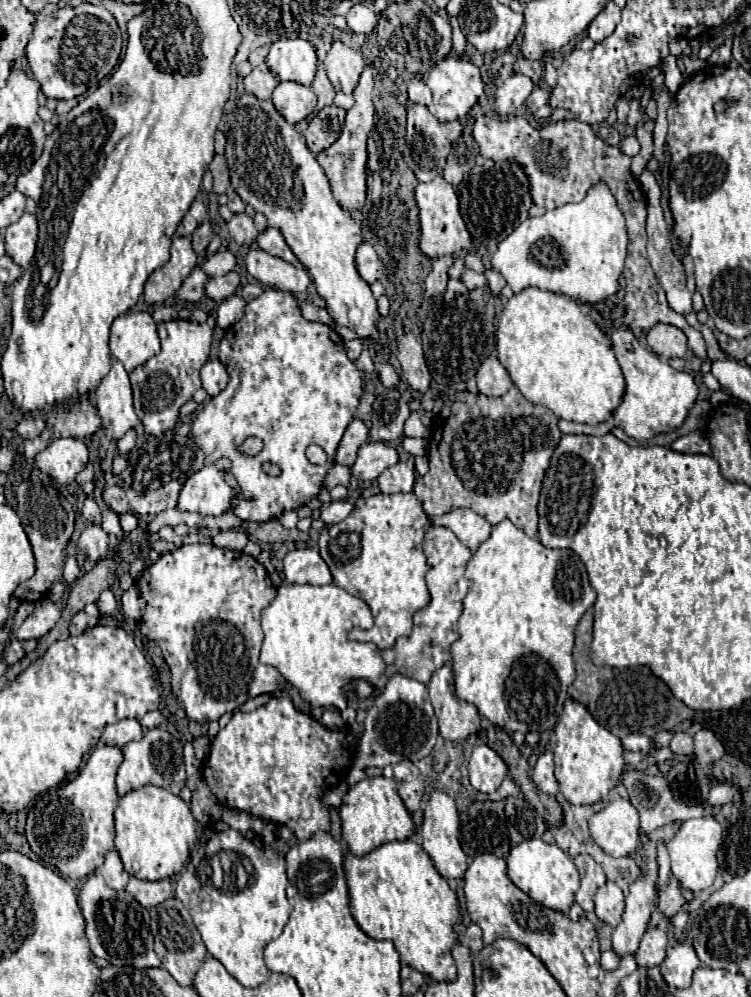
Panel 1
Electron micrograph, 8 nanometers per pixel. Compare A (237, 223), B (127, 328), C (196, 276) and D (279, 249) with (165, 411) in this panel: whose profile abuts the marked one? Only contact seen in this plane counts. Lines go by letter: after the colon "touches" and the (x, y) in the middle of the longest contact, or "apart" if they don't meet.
A: apart
B: touches (153, 355)
C: apart
D: apart

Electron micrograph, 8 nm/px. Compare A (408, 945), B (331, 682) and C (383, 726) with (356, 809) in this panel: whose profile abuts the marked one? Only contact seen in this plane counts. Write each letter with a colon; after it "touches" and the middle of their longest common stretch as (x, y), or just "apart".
A: touches (378, 847)
B: apart
C: touches (358, 782)

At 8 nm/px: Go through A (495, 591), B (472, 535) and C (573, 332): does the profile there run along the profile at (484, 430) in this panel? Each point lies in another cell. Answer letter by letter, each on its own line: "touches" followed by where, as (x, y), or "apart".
A: touches (516, 527)
B: touches (470, 509)
C: touches (535, 403)

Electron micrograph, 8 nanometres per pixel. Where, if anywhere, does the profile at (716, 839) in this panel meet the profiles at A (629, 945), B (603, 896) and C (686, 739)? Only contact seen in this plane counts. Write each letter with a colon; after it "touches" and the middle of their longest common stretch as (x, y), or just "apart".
A: touches (674, 834)
B: apart
C: apart

